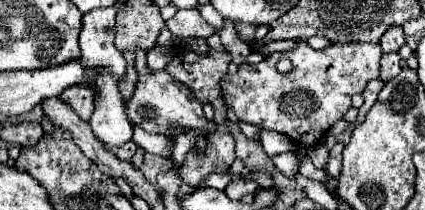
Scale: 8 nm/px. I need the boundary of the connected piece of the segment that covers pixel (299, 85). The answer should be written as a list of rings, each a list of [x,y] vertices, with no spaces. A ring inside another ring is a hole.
[[[300,41],[296,49],[268,55],[258,65],[242,63],[234,75],[224,75],[220,85],[238,121],[284,133],[294,143],[312,147],[352,107],[352,95],[362,93],[370,79],[380,77],[380,59],[380,45],[332,43],[322,51],[314,51],[306,41]],[[282,57],[292,61],[290,73],[280,73],[276,69]]]

